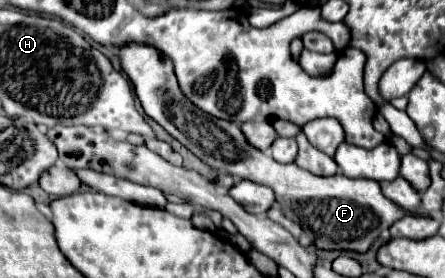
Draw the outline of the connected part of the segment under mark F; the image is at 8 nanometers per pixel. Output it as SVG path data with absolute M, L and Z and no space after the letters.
M127 42L117 50L121 70L131 78L137 98L147 116L161 124L173 138L189 148L197 158L217 170L225 170L231 176L247 178L257 184L265 184L275 192L275 206L285 210L291 220L303 220L315 234L317 248L325 250L355 250L367 252L369 246L387 230L405 210L389 202L377 182L367 178L349 178L345 174L315 176L301 170L295 164L279 164L269 154L255 150L245 142L239 126L205 114L193 102L189 102L175 78L171 58L161 54L157 48L141 42Z

